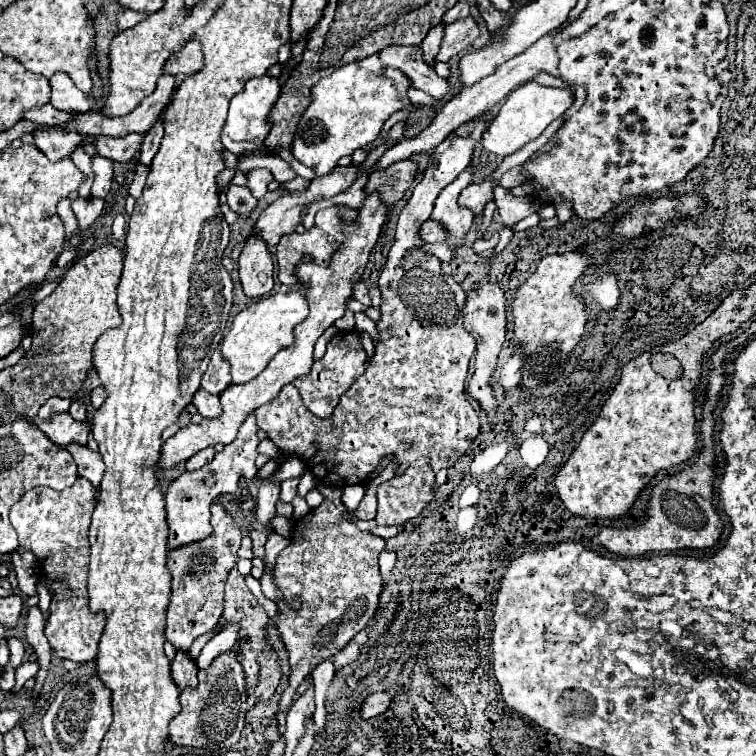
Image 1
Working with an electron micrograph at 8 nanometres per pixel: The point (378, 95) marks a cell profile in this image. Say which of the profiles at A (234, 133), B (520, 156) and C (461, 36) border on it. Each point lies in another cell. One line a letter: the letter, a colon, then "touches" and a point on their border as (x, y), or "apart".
A: touches (303, 163)
B: apart
C: apart

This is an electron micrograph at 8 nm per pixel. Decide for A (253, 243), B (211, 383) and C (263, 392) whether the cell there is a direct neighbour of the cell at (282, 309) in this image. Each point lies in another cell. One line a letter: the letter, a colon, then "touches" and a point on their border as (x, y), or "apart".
A: touches (264, 296)
B: touches (227, 364)
C: touches (284, 346)

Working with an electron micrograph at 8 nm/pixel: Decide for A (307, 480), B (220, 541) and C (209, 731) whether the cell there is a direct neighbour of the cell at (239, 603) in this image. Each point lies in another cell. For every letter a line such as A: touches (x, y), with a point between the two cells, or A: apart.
A: apart
B: touches (224, 592)
C: touches (243, 670)

